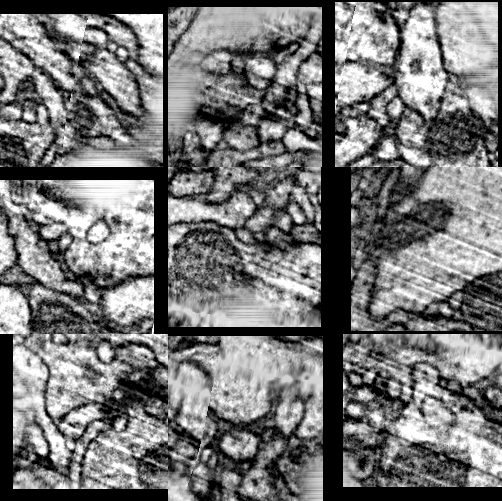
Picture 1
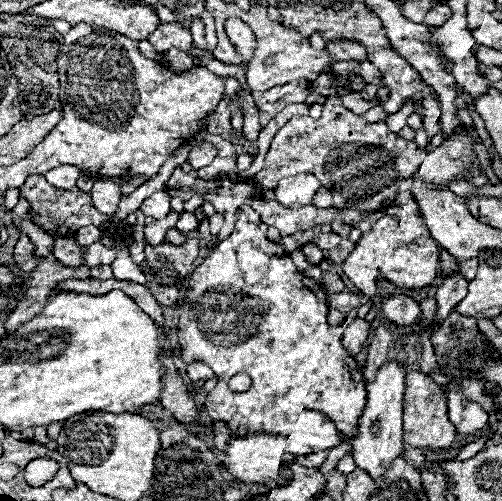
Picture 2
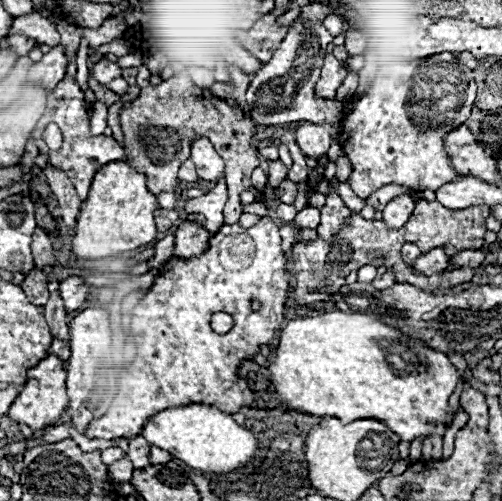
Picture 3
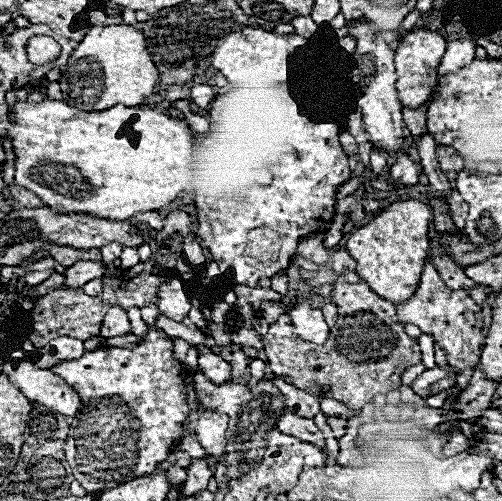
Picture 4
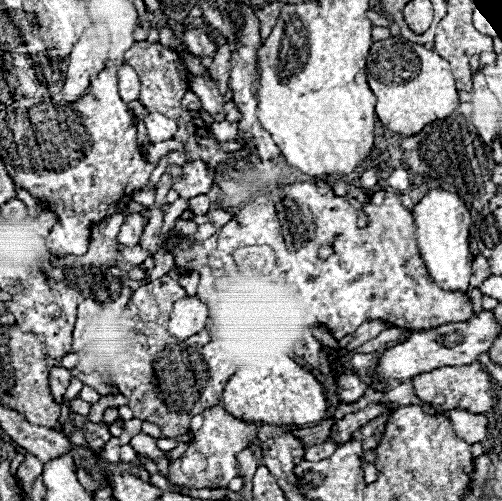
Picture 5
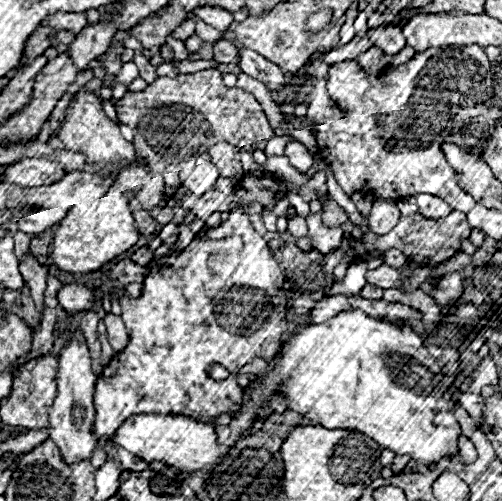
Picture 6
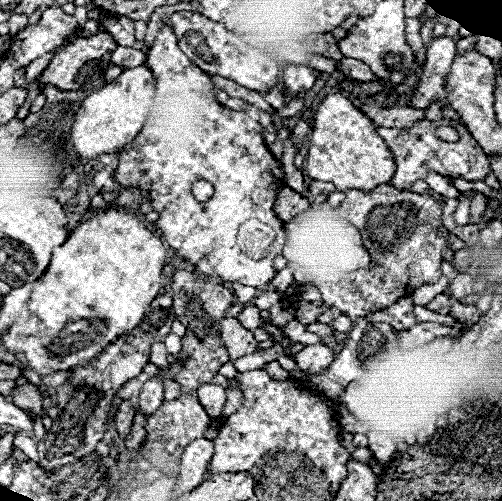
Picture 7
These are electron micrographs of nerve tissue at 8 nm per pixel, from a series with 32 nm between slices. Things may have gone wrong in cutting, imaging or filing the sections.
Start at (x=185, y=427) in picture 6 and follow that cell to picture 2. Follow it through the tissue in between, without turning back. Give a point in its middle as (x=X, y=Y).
(x=254, y=460)

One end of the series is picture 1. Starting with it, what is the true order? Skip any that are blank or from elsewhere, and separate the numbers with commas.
1, 2, 6, 5, 4, 7, 3

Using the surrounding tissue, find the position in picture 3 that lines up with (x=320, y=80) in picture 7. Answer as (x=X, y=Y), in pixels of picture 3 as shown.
(x=67, y=273)

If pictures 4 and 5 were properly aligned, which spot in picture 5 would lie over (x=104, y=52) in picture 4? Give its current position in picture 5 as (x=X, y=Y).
(x=425, y=76)

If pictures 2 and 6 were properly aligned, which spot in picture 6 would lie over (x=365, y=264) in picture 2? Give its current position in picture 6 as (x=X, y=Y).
(x=117, y=230)

